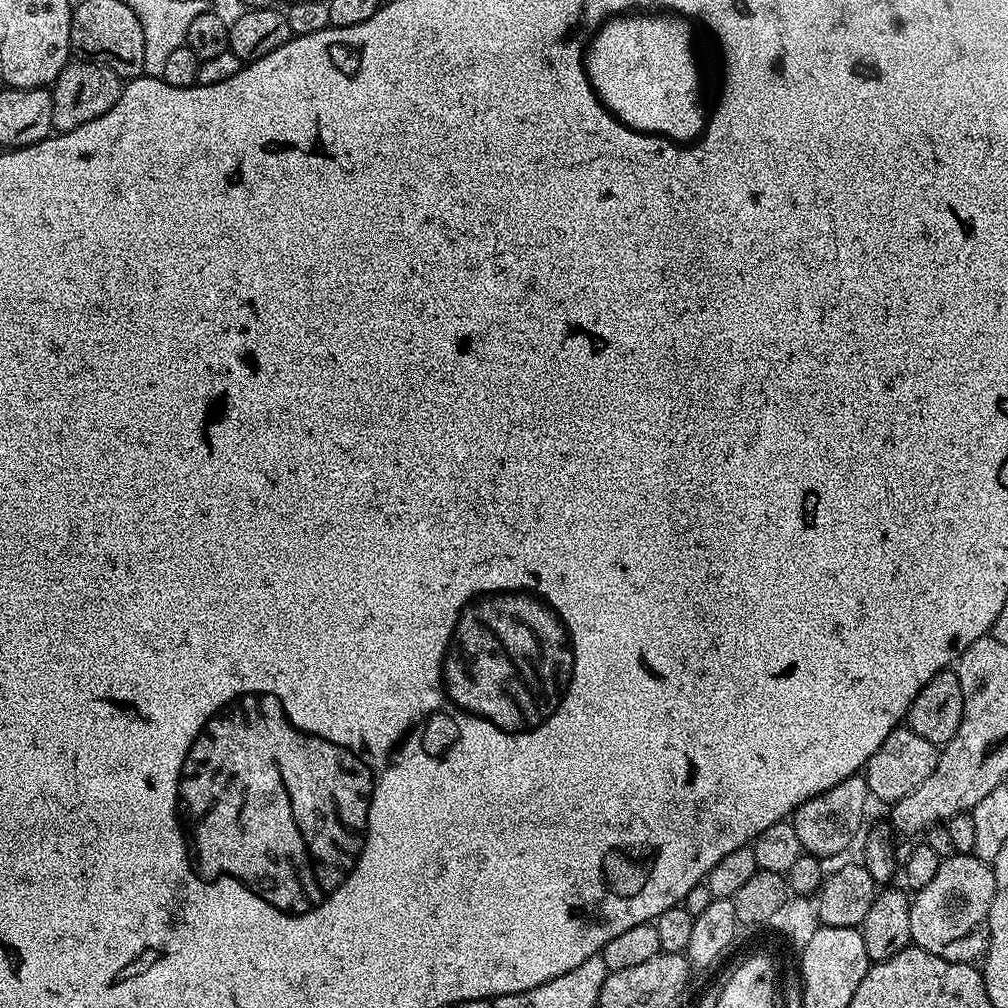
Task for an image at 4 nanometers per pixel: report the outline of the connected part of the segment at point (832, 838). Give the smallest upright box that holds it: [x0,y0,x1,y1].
[790,774,870,858]

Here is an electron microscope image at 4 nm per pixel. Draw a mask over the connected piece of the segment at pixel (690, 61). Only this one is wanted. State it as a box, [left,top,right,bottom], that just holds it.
[583,14,706,146]

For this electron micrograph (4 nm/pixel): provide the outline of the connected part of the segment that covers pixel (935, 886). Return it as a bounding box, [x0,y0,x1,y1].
[910,854,996,964]

